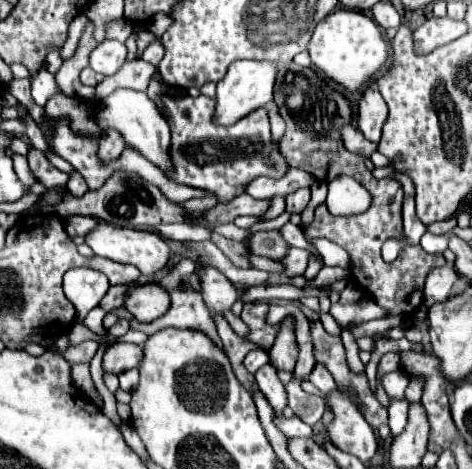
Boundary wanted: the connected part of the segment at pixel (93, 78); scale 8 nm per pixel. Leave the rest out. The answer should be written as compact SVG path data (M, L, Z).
M84 68L82 74L80 74L80 80L82 80L82 84L86 84L86 86L96 86L96 84L100 84L100 82L104 80L104 76L98 74L98 72L94 72L92 68Z

